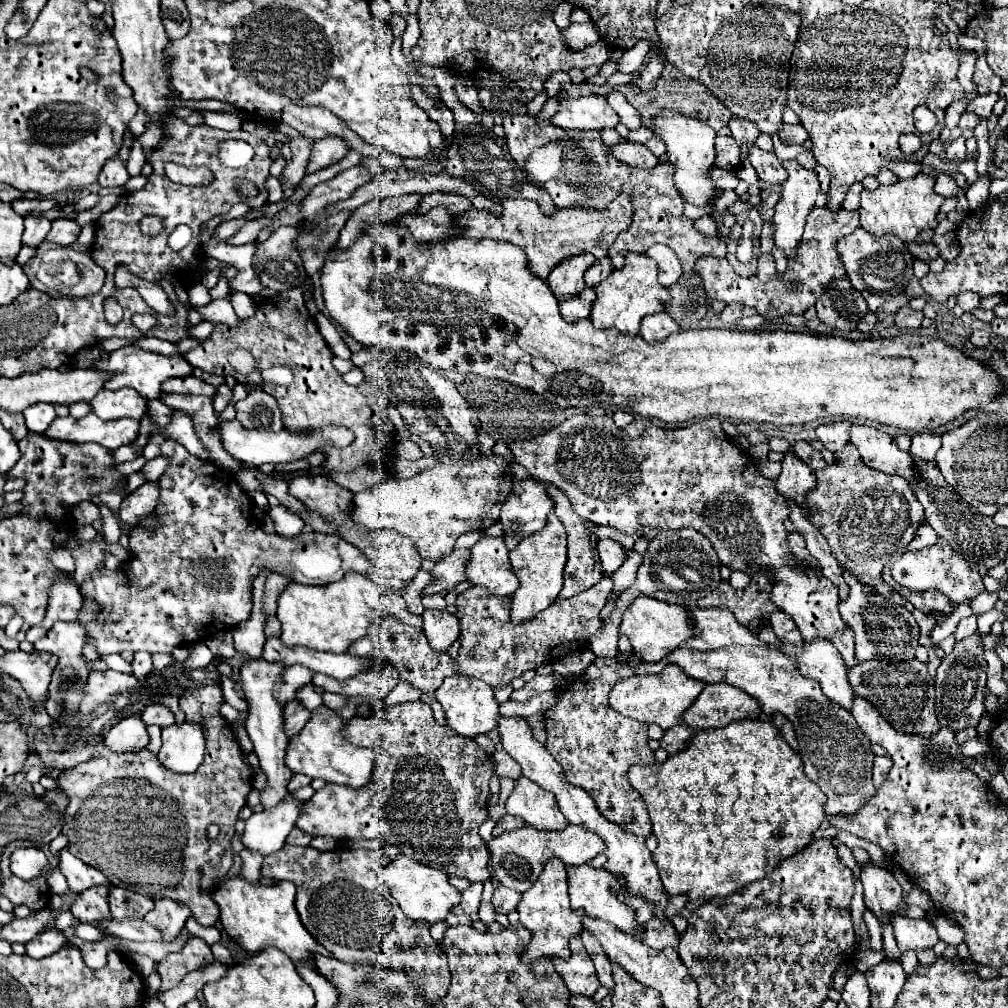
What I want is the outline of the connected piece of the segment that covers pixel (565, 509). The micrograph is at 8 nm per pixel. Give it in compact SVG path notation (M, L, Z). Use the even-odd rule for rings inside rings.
M546 484L546 490L548 490L548 496L554 500L554 512L562 520L562 524L566 528L566 534L568 534L568 562L566 562L566 570L564 570L564 588L560 590L558 596L560 598L572 598L574 594L580 594L580 592L592 588L602 578L602 566L600 566L600 560L596 558L596 542L598 542L598 538L592 532L594 524L580 518L572 510L568 498L558 488Z

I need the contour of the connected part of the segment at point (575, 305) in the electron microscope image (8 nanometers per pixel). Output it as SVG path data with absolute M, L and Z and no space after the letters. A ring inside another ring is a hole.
M584 288L576 298L560 302L560 314L568 324L576 324L578 320L590 316L594 300L596 300L596 292L592 288Z

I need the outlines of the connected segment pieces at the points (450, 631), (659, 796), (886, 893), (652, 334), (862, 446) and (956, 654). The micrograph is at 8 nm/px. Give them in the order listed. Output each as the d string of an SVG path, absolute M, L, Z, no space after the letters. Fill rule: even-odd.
M426 610L422 620L424 634L430 646L438 652L446 652L460 638L460 622L448 610Z
M738 720L738 722L730 722L728 726L722 726L722 728L700 730L692 738L688 750L668 756L666 762L662 762L662 764L656 762L652 766L632 766L628 770L628 782L636 792L640 792L640 796L642 796L646 808L648 808L648 814L650 814L650 820L652 820L652 826L654 826L652 834L658 840L658 848L652 854L652 860L660 870L660 878L662 878L666 894L668 896L686 894L690 900L700 900L700 898L710 900L710 898L716 898L716 896L726 898L726 896L734 894L736 890L742 890L744 886L764 878L768 872L772 872L780 864L780 860L804 850L804 846L808 846L814 840L814 832L818 830L818 826L822 824L822 820L826 816L824 814L826 796L812 780L808 780L804 776L800 756L784 742L782 734L770 722L760 722L760 720Z
M874 864L862 866L862 886L866 908L880 918L880 922L890 922L892 916L902 908L902 888L896 878Z
M658 312L658 314L642 318L640 336L648 342L660 342L660 340L668 338L674 332L680 332L680 326L666 312Z
M854 424L850 428L850 442L858 448L862 460L870 468L880 470L884 474L902 476L910 484L920 478L920 474L914 470L914 458L908 452L902 452L896 446L894 438L890 438L888 434L876 428Z
M978 634L956 642L952 654L944 656L938 674L936 674L936 718L940 726L950 728L952 732L978 726L984 714L984 688L986 688L986 660L984 646Z

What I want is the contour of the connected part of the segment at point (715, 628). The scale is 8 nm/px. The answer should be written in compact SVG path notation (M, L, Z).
M690 608L692 620L696 624L696 646L698 650L716 650L730 644L760 646L760 640L746 626L736 622L732 612L726 608Z

